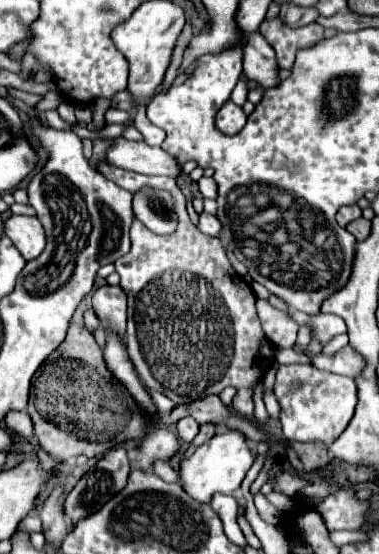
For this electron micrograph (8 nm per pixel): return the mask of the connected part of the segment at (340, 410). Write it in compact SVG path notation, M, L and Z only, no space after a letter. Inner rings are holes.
M309 364L279 366L275 380L275 396L281 404L281 426L289 442L331 444L347 428L357 404L357 390L351 378L321 372Z

